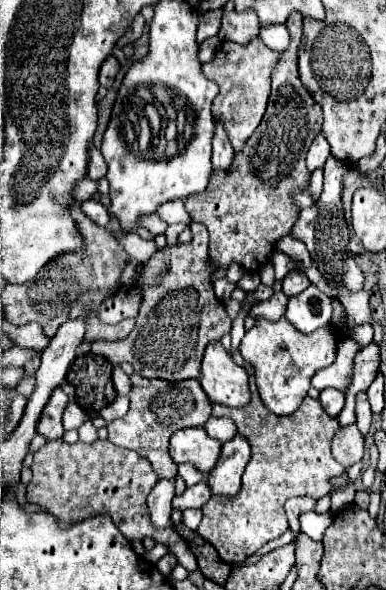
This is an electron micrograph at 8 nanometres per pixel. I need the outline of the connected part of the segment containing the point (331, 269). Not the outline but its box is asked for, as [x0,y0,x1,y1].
[292,158,364,292]

